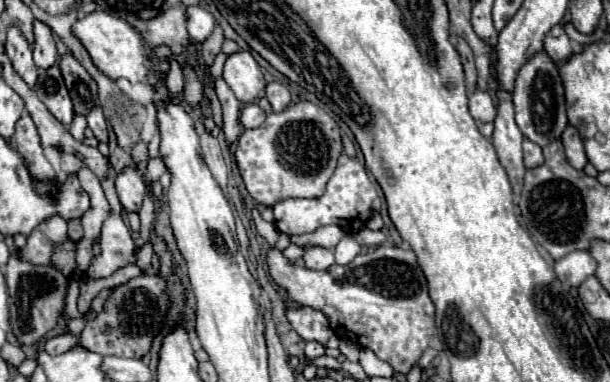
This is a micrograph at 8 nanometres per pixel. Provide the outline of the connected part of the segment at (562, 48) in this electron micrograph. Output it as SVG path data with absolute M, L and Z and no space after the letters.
M559 24L553 26L553 28L547 32L547 38L545 38L543 42L545 42L543 46L545 46L547 56L549 56L553 62L557 62L557 64L565 62L565 60L573 54L571 44L569 44L569 38L567 38L563 26L559 26Z

